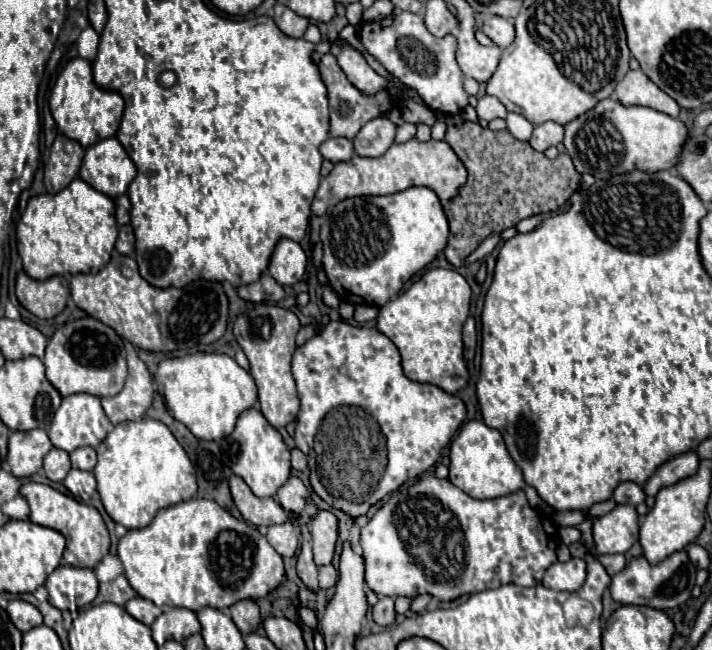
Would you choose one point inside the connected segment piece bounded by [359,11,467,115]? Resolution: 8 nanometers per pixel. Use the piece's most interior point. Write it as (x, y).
(401, 43)

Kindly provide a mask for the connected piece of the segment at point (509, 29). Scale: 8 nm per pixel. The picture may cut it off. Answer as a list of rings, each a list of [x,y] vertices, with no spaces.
[[[487,17],[483,23],[483,33],[497,45],[497,47],[509,47],[515,39],[515,27],[509,19]]]

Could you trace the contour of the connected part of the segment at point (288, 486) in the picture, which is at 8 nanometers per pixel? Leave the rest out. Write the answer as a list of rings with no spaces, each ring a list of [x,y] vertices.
[[[291,477],[275,495],[275,499],[279,501],[279,505],[287,511],[287,513],[295,513],[299,515],[305,509],[309,491],[303,485],[303,481],[299,477]]]

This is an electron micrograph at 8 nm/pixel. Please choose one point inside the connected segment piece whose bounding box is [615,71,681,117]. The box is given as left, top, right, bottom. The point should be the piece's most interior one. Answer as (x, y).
(635, 88)

